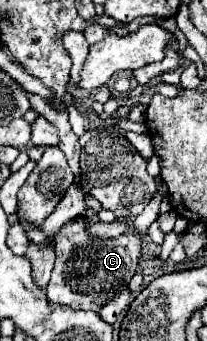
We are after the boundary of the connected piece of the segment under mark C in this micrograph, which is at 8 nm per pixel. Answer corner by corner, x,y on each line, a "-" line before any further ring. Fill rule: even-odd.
82,217
60,229
60,233
54,237
54,247
56,263
46,289
48,299
72,309
100,311
112,297
128,287
142,257
142,237
138,233
124,233
116,239
88,237

